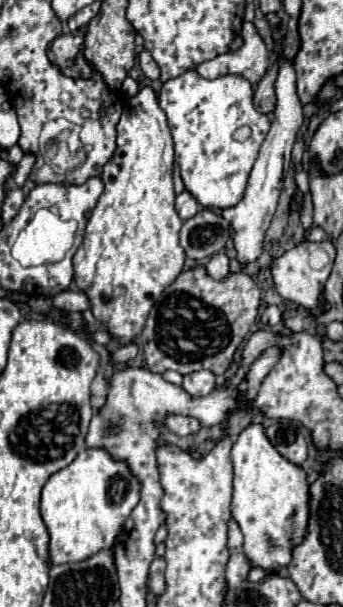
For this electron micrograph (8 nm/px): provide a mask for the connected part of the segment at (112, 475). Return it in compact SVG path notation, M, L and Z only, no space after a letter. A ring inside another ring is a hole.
M84 449L68 467L54 473L44 489L42 489L42 501L40 501L40 513L50 533L48 553L50 553L50 565L62 565L62 563L78 563L92 555L96 555L102 549L110 549L118 537L118 533L124 527L124 521L128 519L130 511L136 507L140 495L138 495L140 483L130 475L130 469L126 463L118 463L106 455L102 449Z

